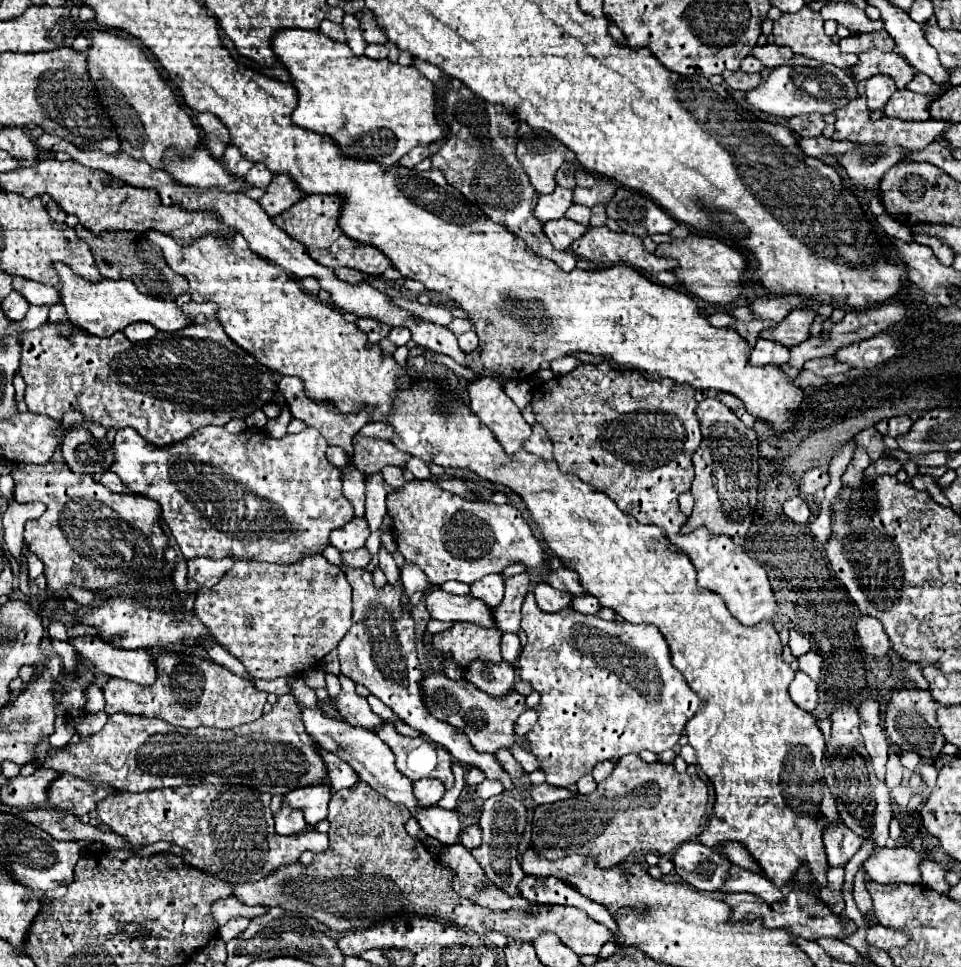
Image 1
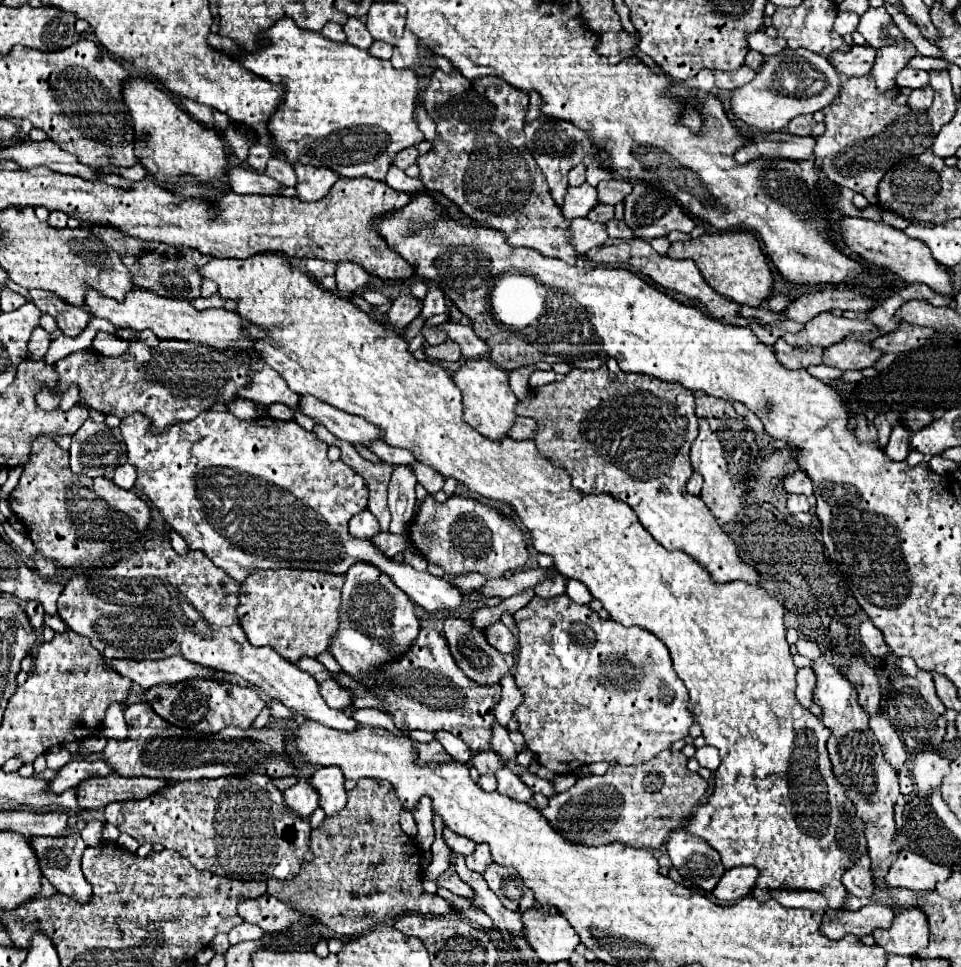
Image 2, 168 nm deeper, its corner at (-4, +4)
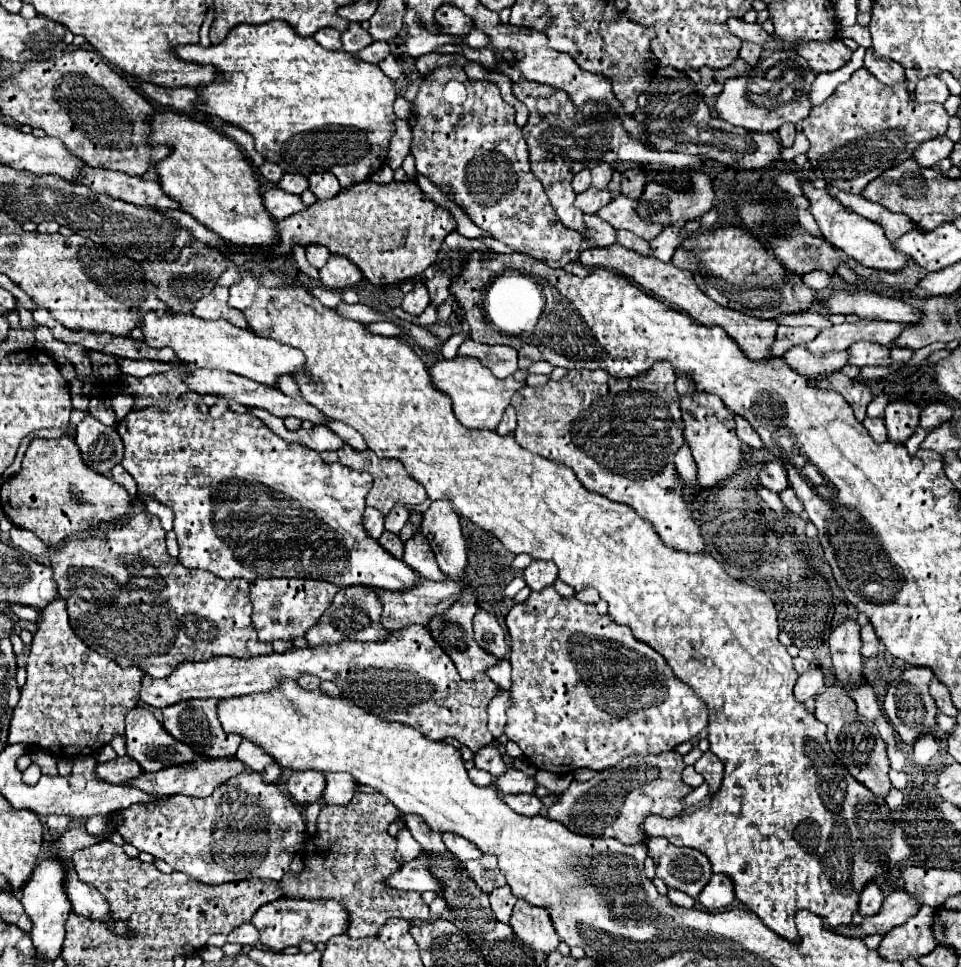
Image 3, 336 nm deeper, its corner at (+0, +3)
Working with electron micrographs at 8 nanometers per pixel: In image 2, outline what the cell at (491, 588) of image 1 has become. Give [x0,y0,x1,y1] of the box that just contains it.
[450,572,484,592]

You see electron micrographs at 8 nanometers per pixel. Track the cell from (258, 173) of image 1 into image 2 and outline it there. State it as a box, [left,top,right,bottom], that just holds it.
[264,156,296,186]

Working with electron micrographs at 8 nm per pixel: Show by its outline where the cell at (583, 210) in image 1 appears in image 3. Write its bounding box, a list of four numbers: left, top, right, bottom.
[596,195,662,241]

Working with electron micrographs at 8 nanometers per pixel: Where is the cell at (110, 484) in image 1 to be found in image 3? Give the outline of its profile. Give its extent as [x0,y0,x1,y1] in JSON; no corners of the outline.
[112,465,136,497]

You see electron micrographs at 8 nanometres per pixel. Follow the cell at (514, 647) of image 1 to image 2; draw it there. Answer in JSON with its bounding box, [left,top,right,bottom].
[484,622,516,654]

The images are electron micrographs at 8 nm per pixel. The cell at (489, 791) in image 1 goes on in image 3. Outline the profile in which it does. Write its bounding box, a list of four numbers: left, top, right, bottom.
[468,767,494,787]

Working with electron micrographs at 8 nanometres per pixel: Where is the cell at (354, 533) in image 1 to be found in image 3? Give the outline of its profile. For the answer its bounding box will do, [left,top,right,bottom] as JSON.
[364,507,384,539]

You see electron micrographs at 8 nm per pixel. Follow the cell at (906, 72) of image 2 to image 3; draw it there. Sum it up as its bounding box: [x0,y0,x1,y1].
[864,51,906,85]

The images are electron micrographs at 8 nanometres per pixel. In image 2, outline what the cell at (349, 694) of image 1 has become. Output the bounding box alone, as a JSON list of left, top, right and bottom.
[320,678,352,710]

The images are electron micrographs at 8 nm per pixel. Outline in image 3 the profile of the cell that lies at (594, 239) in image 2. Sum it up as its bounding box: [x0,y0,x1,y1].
[584,215,616,247]

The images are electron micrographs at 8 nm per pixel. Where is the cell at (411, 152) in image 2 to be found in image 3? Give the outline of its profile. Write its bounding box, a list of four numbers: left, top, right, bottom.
[388,119,412,169]

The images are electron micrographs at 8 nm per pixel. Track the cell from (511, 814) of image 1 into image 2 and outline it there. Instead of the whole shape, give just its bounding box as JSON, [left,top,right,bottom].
[484,864,534,912]

